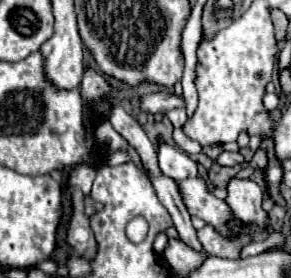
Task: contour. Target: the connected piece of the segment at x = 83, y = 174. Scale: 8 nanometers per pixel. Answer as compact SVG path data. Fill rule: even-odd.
M83 164L83 166L77 166L77 168L71 172L71 176L69 176L69 186L81 189L84 196L87 197L91 192L93 178L95 178L95 168Z

